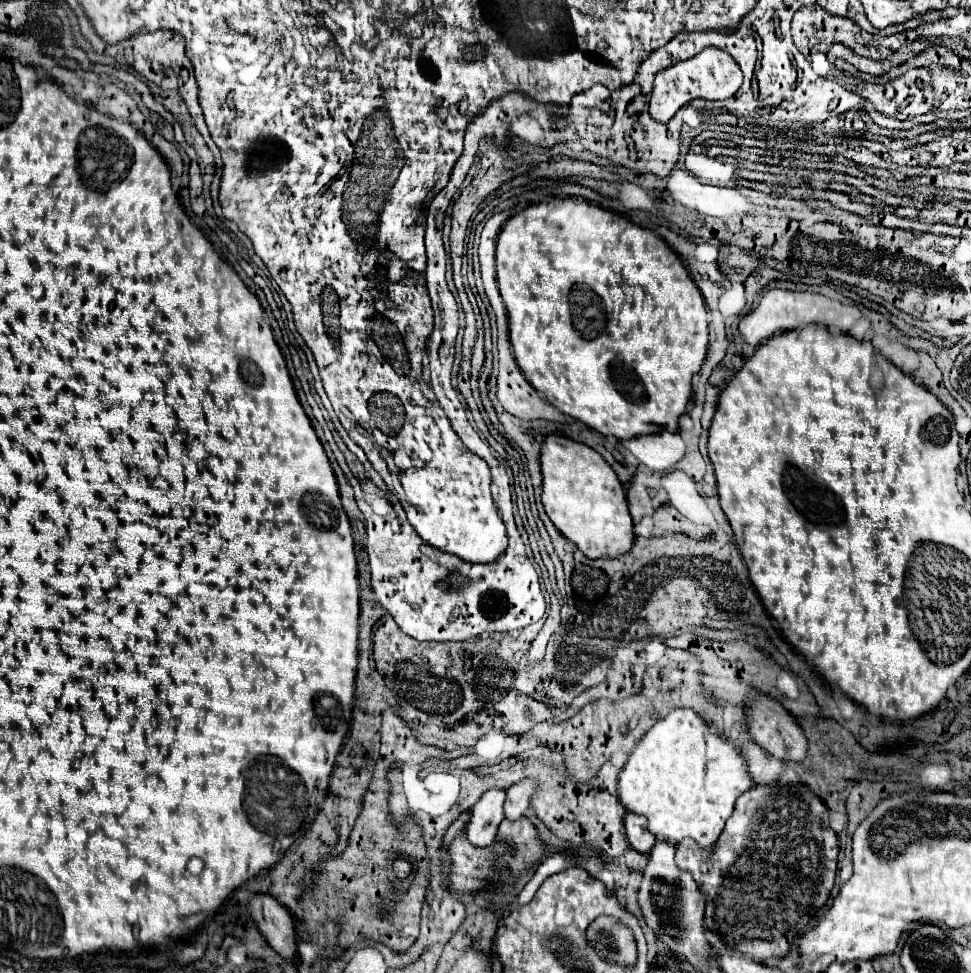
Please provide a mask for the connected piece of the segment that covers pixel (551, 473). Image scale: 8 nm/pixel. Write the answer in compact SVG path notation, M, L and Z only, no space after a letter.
M546 435L540 451L542 463L542 505L564 537L592 557L614 557L632 547L634 531L628 513L626 495L612 467L600 453L584 443L572 441L564 435Z

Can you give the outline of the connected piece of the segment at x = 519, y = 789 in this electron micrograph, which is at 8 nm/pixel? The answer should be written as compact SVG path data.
M526 777L526 779L518 781L516 785L512 785L508 789L508 801L504 803L506 819L510 819L510 821L520 819L524 815L524 811L530 807L530 801L536 795L536 791L538 791L536 779Z

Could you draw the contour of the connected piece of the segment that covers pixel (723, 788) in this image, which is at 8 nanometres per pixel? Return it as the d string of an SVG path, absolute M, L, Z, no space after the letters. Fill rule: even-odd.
M676 709L666 719L658 721L630 753L620 773L618 795L620 803L628 811L640 813L648 819L648 829L656 835L656 839L672 843L694 839L702 849L712 849L722 833L726 819L734 813L736 799L752 787L756 787L756 783L742 753L728 739L712 733L710 725L692 709Z

